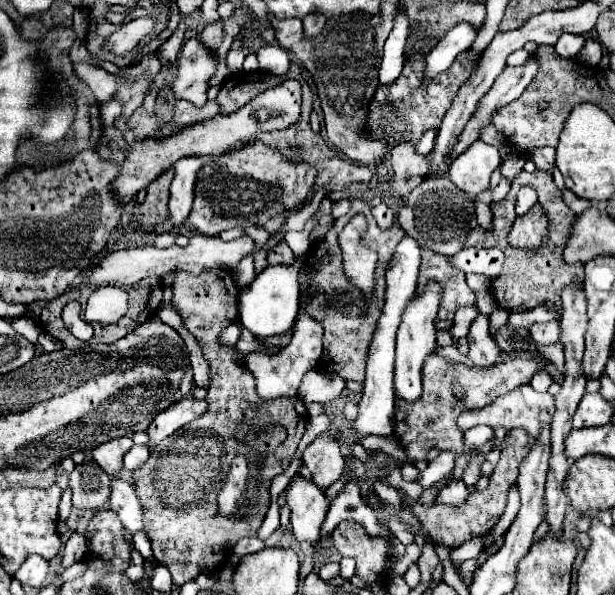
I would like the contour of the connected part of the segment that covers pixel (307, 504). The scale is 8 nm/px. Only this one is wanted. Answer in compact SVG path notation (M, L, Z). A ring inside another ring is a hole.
M298 478L290 482L290 488L286 490L286 502L292 510L290 526L296 540L304 540L310 542L314 548L320 548L316 544L320 544L322 524L328 514L324 492L314 482Z

